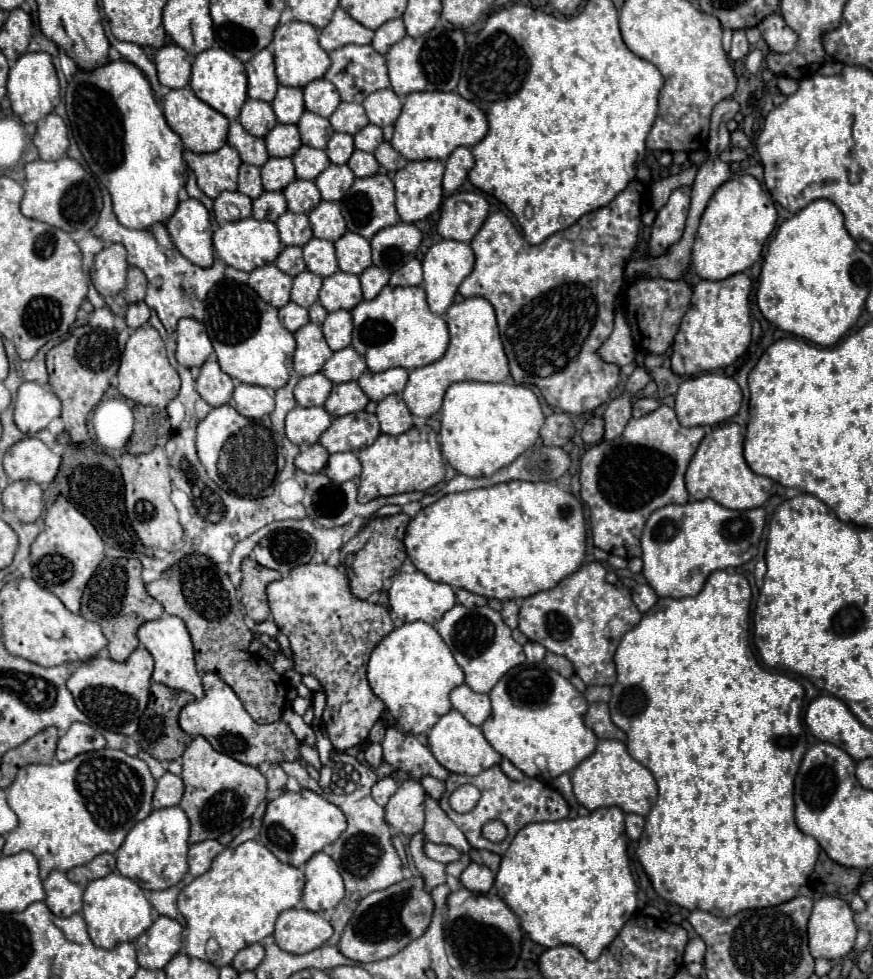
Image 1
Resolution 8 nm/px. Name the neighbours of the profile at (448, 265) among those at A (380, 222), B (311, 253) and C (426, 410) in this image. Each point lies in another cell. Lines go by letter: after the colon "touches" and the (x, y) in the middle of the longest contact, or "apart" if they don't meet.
A: apart
B: apart
C: touches (449, 307)

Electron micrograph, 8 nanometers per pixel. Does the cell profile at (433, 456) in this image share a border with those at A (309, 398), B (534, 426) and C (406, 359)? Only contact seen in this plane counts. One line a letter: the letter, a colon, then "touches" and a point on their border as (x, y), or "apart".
A: apart
B: touches (441, 450)
C: apart

